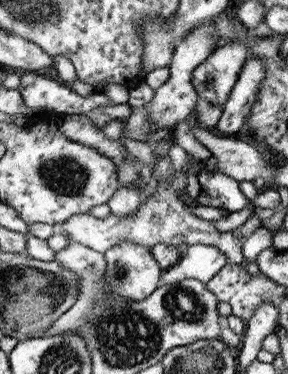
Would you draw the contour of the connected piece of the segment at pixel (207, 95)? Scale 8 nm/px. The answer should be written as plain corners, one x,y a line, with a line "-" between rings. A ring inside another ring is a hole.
229,42
217,46
191,72
191,86
197,99
222,108
247,57
245,44

